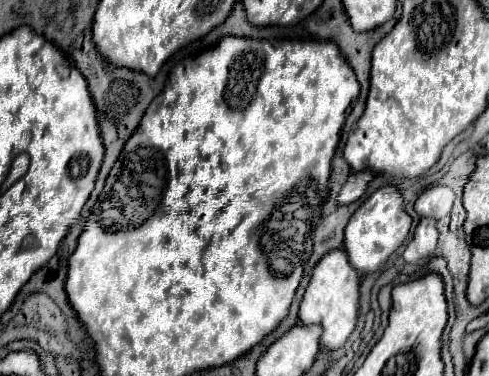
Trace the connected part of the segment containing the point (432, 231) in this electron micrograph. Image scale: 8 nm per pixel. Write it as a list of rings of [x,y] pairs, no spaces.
[[[422,219],[414,231],[412,241],[404,249],[404,255],[402,255],[404,261],[416,263],[416,261],[428,257],[436,249],[436,241],[438,241],[436,221],[434,219]]]

